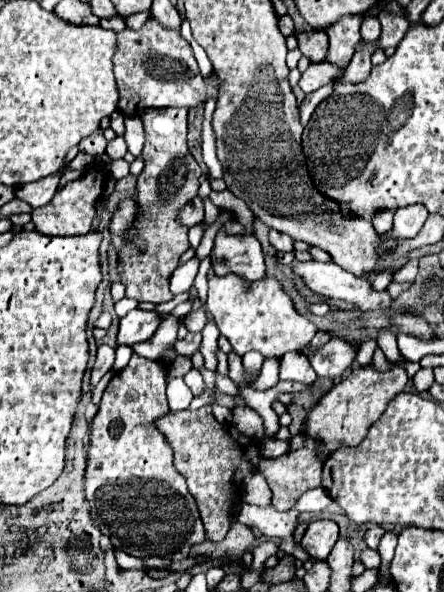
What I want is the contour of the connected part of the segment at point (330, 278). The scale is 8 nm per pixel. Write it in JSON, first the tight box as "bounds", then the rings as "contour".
{"bounds":[293,262,391,312],"contour":[[[293,262],[295,276],[305,280],[305,286],[321,296],[341,298],[359,304],[365,312],[387,312],[391,308],[391,298],[387,290],[375,292],[367,278],[353,278],[353,274],[341,270],[331,262]]]}

